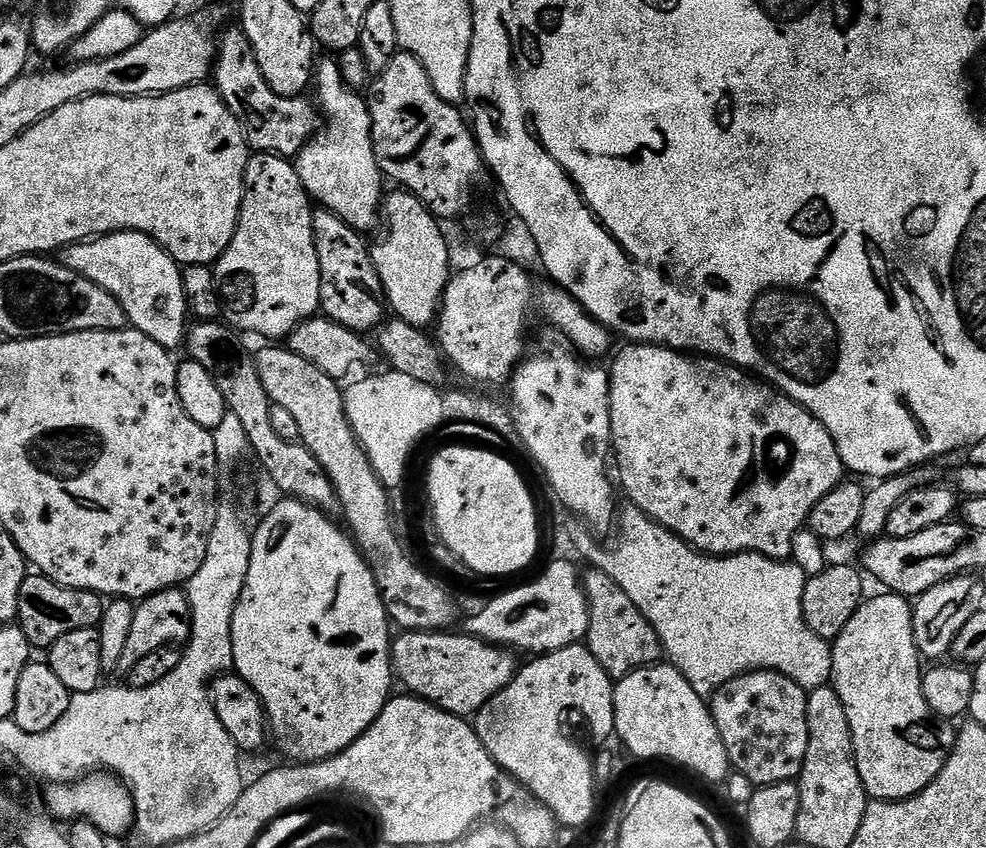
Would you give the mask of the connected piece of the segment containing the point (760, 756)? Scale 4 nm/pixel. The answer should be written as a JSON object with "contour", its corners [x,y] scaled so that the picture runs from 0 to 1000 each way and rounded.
{"contour":[[[758,792],[736,804],[720,823],[738,900],[765,927],[806,921],[817,899],[819,817],[788,792]]]}

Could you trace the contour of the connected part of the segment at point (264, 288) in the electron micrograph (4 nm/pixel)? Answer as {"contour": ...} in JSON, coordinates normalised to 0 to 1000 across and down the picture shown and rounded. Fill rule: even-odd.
{"contour":[[[274,180],[256,182],[252,185],[252,195],[247,202],[247,232],[243,244],[243,256],[239,263],[239,275],[233,285],[233,290],[223,302],[217,313],[219,333],[225,355],[225,373],[236,388],[244,393],[257,392],[260,396],[269,396],[269,402],[280,403],[283,399],[292,397],[307,377],[315,377],[325,368],[325,320],[323,318],[323,300],[318,290],[318,276],[316,275],[316,252],[318,249],[317,237],[312,226],[306,219],[306,210],[302,210],[299,192],[295,188],[278,184]]]}

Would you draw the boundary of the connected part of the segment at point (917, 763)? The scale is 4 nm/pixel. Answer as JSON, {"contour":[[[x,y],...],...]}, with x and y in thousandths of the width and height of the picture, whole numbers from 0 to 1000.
{"contour":[[[908,700],[896,702],[888,703],[885,708],[884,704],[877,706],[871,719],[866,724],[866,729],[862,729],[862,733],[858,733],[858,743],[854,743],[852,751],[844,759],[844,800],[842,807],[843,810],[847,811],[850,823],[854,825],[854,837],[858,837],[858,851],[862,851],[864,888],[868,895],[870,913],[874,917],[874,927],[880,933],[884,943],[908,946],[929,939],[935,932],[939,932],[939,927],[943,927],[943,922],[947,922],[947,917],[951,917],[955,903],[959,903],[962,883],[959,877],[953,874],[948,856],[944,854],[944,851],[946,853],[946,842],[943,833],[939,833],[939,823],[935,823],[935,787],[933,788],[935,775],[931,762],[927,757],[926,713],[916,703]]]}

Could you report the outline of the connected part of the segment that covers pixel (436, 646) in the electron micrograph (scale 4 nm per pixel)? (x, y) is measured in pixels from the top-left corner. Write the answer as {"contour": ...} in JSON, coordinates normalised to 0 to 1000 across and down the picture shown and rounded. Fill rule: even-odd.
{"contour":[[[453,744],[448,745],[411,745],[397,756],[398,790],[403,803],[410,805],[409,815],[422,821],[425,825],[434,825],[441,835],[447,835],[461,844],[472,847],[482,846],[497,823],[501,823],[517,803],[522,800],[525,782],[516,765],[505,759],[494,759],[483,750],[468,748],[468,750],[454,750]]]}

